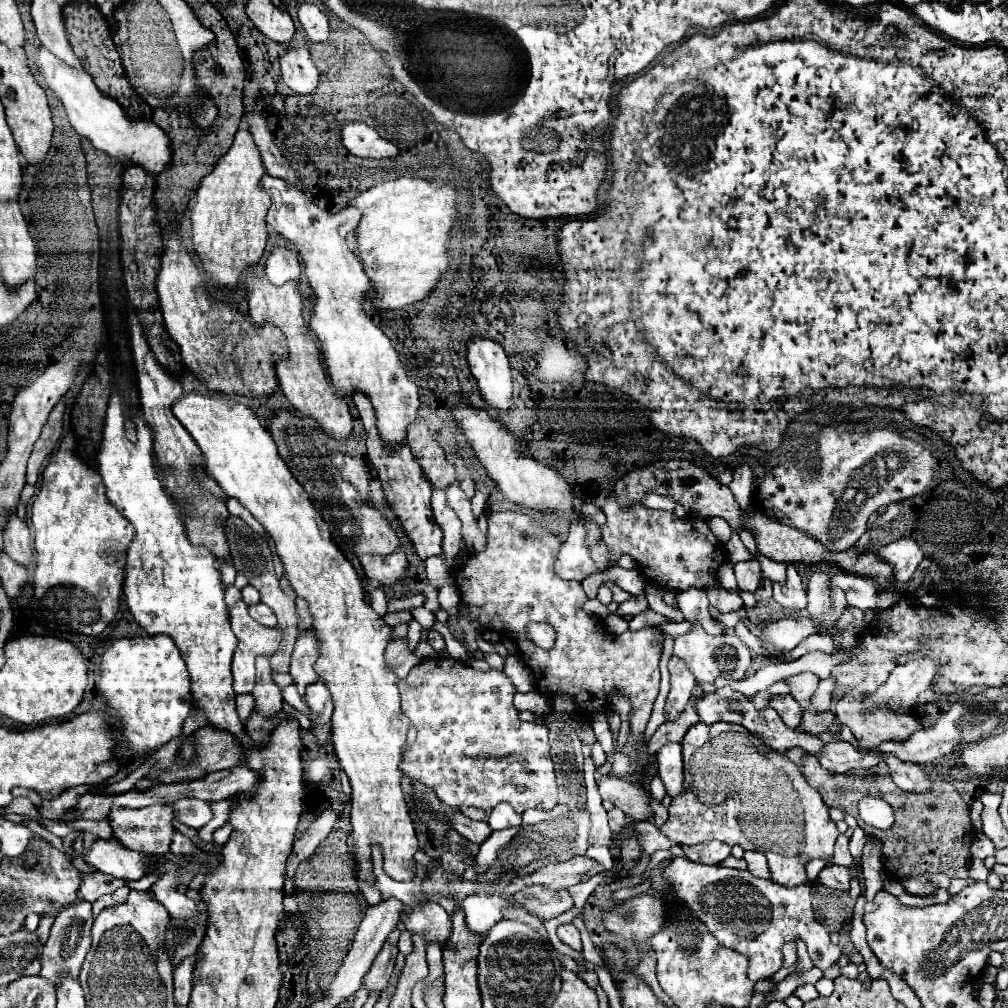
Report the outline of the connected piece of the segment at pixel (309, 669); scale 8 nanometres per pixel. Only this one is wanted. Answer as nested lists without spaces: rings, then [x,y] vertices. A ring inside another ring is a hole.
[[[310,628],[296,640],[296,646],[292,652],[292,662],[290,662],[290,674],[294,678],[294,684],[300,692],[300,696],[304,696],[306,686],[312,684],[312,680],[316,680],[316,670],[314,670],[316,656],[320,656],[320,642],[316,640],[316,636]]]

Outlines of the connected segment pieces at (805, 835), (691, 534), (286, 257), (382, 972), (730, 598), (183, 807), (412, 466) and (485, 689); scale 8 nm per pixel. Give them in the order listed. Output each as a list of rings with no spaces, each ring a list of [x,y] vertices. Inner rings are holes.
[[[698,722],[688,728],[682,740],[682,756],[684,756],[684,792],[674,796],[670,802],[670,816],[666,824],[660,828],[664,836],[672,842],[686,846],[698,844],[704,840],[720,840],[728,846],[740,844],[744,850],[764,852],[768,858],[768,868],[772,872],[772,880],[782,886],[798,886],[804,884],[806,864],[812,858],[828,858],[832,856],[838,830],[836,824],[828,816],[828,806],[822,802],[820,794],[808,786],[800,768],[790,762],[782,752],[768,748],[750,732],[726,730],[716,736],[710,734],[710,726]],[[704,776],[712,776],[712,780],[720,780],[720,800],[704,800],[700,796],[700,784],[704,784]]]
[[[608,498],[606,504],[602,506],[602,510],[606,514],[606,524],[600,526],[600,534],[608,546],[608,568],[614,566],[622,554],[628,554],[638,562],[638,568],[642,568],[642,574],[646,578],[654,580],[656,584],[660,584],[662,588],[688,590],[690,586],[694,586],[694,588],[718,586],[716,570],[722,564],[722,560],[726,560],[726,550],[724,550],[724,544],[720,544],[714,538],[708,522],[704,518],[696,518],[696,516],[676,518],[672,512],[650,510],[650,508],[644,508],[642,504],[630,504],[628,508],[620,508],[614,498]]]
[[[280,244],[274,246],[272,254],[266,260],[266,276],[276,286],[286,284],[288,280],[298,280],[300,278],[298,256],[286,246],[280,246]]]
[[[394,930],[388,940],[384,942],[380,954],[376,956],[376,960],[372,962],[366,978],[364,978],[364,984],[368,988],[368,992],[382,992],[382,988],[388,984],[392,972],[394,972],[394,958],[398,954],[398,936],[400,936],[400,930]]]
[[[720,588],[720,596],[718,596],[718,610],[720,612],[734,612],[742,608],[742,598],[740,594],[730,594],[726,590]]]
[[[184,798],[174,802],[174,812],[178,820],[190,828],[202,828],[212,820],[212,802],[198,800],[198,798]]]
[[[354,392],[354,404],[360,412],[360,418],[362,418],[366,434],[368,434],[368,438],[366,438],[368,458],[382,480],[382,488],[384,488],[388,504],[394,508],[394,514],[402,522],[402,528],[404,528],[406,536],[412,540],[416,554],[422,560],[426,560],[428,556],[438,556],[442,552],[442,530],[432,520],[432,508],[430,508],[432,484],[426,480],[424,470],[420,470],[420,464],[418,464],[416,456],[412,454],[412,448],[408,446],[408,442],[390,446],[380,438],[380,432],[376,428],[376,412],[372,408],[372,402],[362,392]]]
[[[448,656],[422,660],[412,668],[406,680],[398,682],[402,696],[402,712],[416,726],[418,736],[414,744],[406,744],[402,772],[410,778],[430,786],[436,796],[452,806],[474,806],[490,812],[496,804],[508,802],[522,814],[530,808],[552,810],[558,804],[558,786],[554,776],[554,762],[550,758],[548,728],[544,724],[522,722],[512,704],[516,688],[512,680],[500,670],[476,670]]]

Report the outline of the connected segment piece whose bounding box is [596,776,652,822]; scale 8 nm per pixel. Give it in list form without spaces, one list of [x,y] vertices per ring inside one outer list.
[[[602,776],[596,782],[596,786],[602,800],[610,800],[614,806],[624,810],[630,820],[640,822],[652,816],[652,808],[650,808],[648,794],[644,792],[644,788],[632,782],[626,782],[622,778],[614,778],[614,776]]]

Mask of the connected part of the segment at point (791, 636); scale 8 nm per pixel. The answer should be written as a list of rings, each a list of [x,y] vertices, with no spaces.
[[[798,616],[798,618],[782,618],[776,622],[770,622],[764,628],[762,646],[768,652],[788,652],[796,648],[806,636],[816,634],[816,620],[810,616]]]

